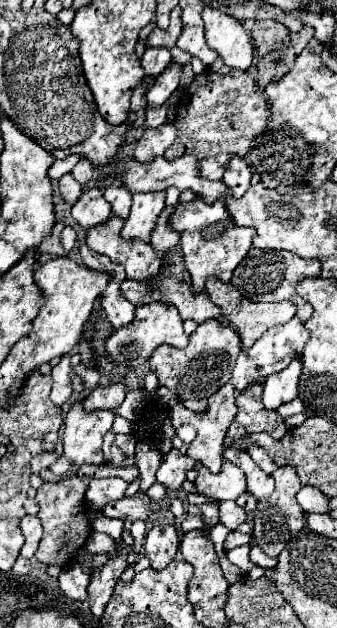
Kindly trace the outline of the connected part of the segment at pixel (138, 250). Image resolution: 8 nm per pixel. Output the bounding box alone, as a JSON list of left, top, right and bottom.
[87,217,161,281]

